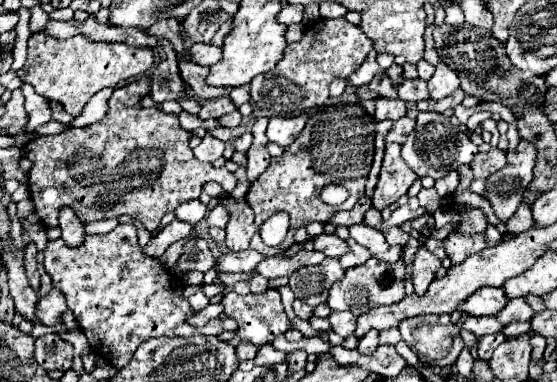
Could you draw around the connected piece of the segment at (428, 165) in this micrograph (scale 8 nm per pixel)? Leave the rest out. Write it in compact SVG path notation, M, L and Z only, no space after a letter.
M420 112L416 118L416 132L408 134L408 140L402 144L402 158L408 168L412 168L418 178L432 176L434 180L446 176L462 164L470 164L476 152L478 146L458 126L454 126L448 116L438 112Z

